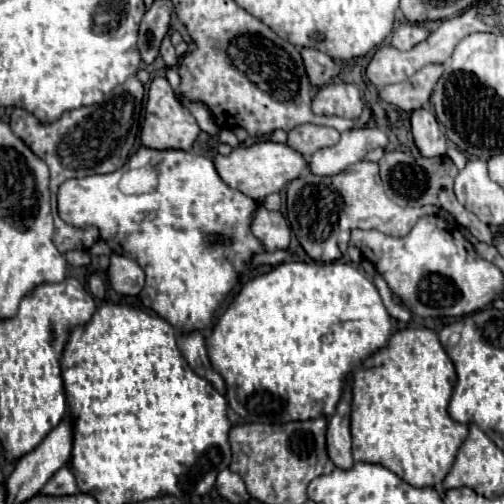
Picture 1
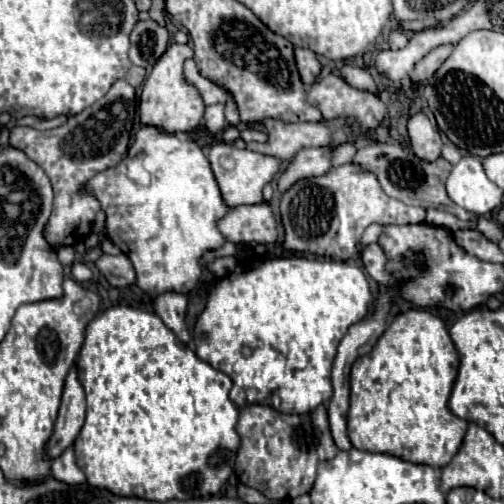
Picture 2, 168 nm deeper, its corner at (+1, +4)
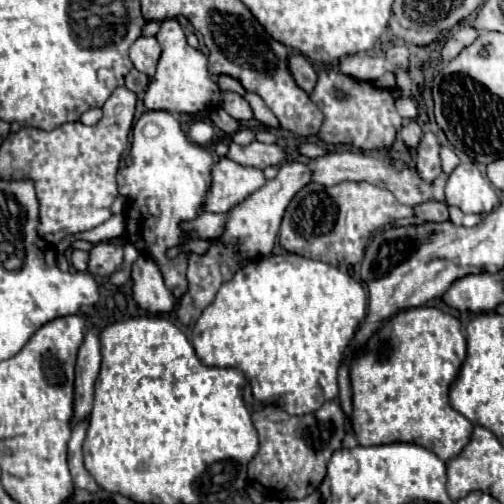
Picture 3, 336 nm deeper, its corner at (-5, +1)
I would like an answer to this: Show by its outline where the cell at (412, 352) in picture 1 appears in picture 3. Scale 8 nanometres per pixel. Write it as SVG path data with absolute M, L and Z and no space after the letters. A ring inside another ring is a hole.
M416 307L400 311L384 323L384 327L368 341L366 349L352 361L352 429L360 445L388 445L388 443L416 443L434 451L444 463L454 459L470 441L472 423L450 407L448 389L458 377L466 359L466 339L456 317L446 315L434 307Z

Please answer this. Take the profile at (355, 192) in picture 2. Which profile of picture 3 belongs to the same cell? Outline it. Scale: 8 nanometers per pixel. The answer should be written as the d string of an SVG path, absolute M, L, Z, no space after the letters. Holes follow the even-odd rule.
M342 181L332 187L308 183L286 207L280 227L280 245L290 253L308 259L348 267L364 259L364 247L376 231L384 229L384 225L394 219L414 215L416 211L398 203L388 189L370 185L366 181Z

